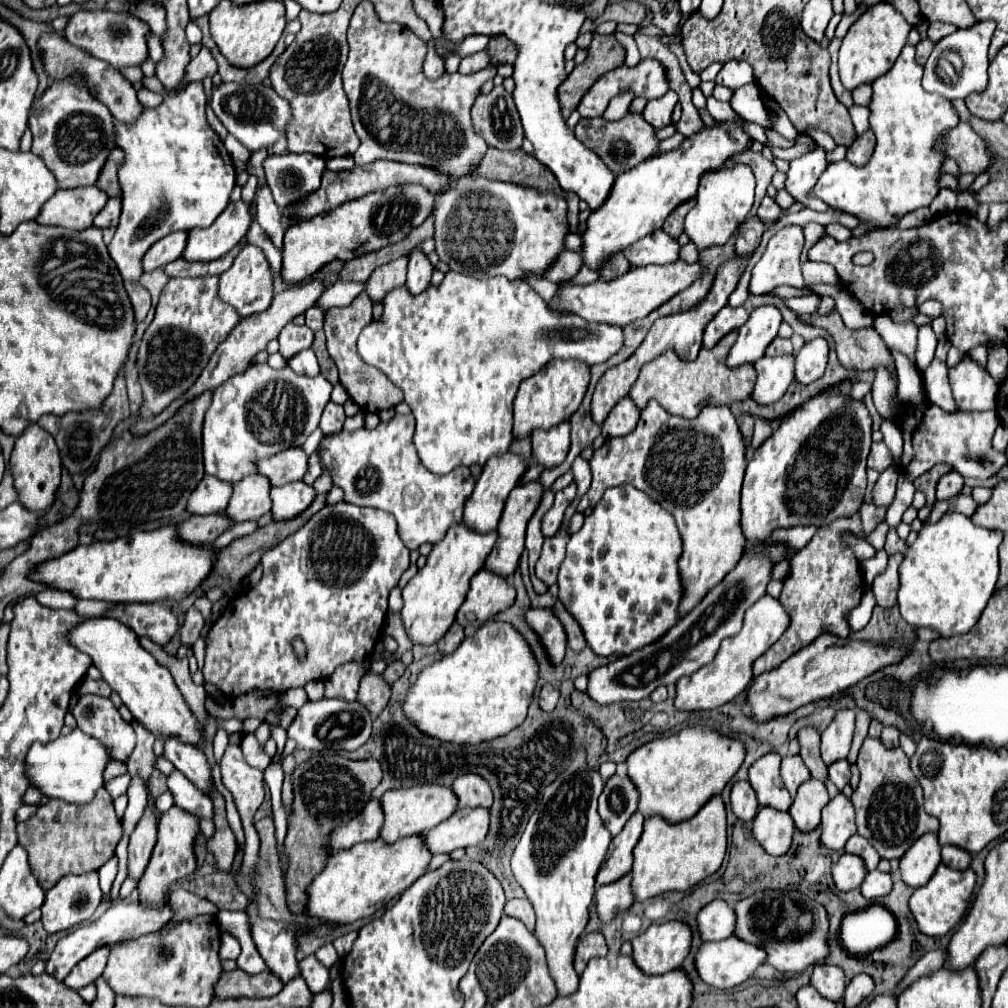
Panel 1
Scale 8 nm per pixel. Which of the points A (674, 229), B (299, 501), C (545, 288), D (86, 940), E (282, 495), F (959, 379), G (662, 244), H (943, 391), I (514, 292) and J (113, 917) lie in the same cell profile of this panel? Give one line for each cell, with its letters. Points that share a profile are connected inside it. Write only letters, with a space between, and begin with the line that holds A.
A
B E
C
D J
F
G
H
I

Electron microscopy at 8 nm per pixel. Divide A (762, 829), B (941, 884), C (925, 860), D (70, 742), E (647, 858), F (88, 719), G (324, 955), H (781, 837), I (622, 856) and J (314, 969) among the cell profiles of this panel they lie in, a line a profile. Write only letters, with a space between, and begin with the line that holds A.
A H
B
C
D
E
F
G
I
J

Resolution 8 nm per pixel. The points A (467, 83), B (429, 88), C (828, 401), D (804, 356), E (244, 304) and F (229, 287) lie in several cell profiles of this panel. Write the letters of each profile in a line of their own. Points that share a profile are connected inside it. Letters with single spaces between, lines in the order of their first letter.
A B
C
D
E F

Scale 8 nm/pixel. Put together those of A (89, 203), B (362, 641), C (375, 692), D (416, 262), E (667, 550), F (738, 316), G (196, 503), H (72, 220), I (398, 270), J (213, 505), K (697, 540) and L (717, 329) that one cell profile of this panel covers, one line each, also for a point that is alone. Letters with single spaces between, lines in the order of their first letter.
A H
B
C
D
E
F L
G J
I
K

